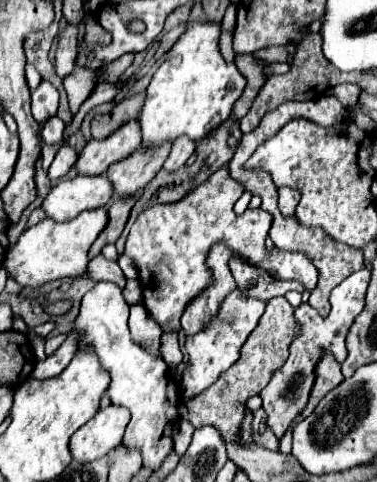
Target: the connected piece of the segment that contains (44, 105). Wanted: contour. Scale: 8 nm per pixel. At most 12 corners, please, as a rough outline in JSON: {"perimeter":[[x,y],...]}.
{"perimeter":[[41,81],[31,91],[33,117],[53,117],[57,111],[55,87]]}

